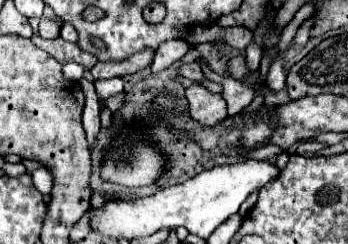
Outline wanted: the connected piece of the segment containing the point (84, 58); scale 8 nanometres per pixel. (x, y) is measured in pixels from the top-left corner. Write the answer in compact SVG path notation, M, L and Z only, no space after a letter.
M40 35L32 37L32 43L36 43L36 47L48 51L48 55L52 55L54 59L58 59L60 63L80 63L86 71L90 71L92 65L98 63L98 59L92 53L84 53L76 43L68 43L62 37L56 39L42 39Z

